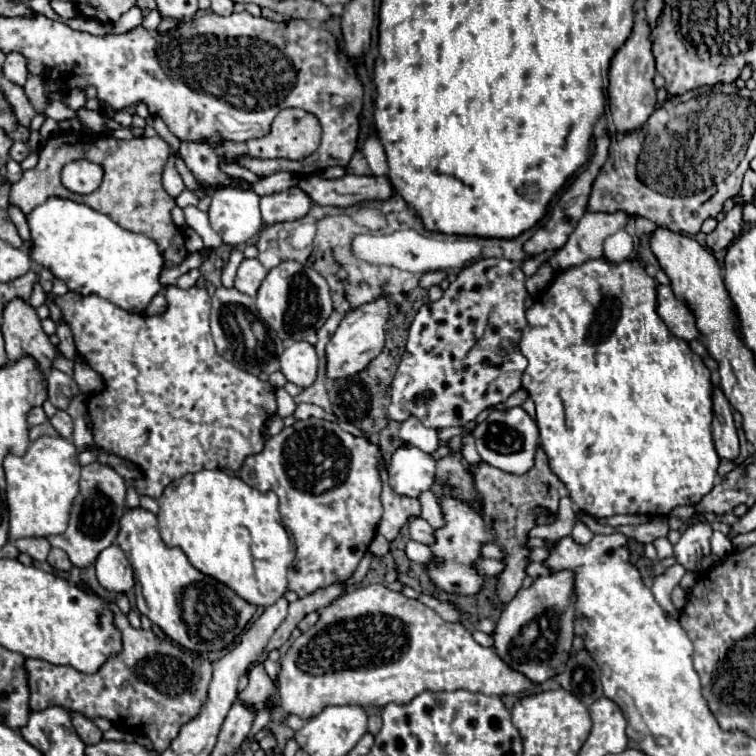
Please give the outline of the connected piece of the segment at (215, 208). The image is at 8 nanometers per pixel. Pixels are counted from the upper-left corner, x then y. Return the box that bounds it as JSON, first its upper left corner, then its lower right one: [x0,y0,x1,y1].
[208,189,264,247]

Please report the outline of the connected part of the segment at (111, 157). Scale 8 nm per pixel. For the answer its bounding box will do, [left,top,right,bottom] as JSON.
[10,133,188,265]

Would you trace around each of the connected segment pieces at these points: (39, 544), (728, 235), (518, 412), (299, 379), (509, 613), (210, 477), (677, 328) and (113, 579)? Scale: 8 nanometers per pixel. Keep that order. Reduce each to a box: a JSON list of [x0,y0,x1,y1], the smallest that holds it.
[[14,537,50,561],[706,205,744,251],[472,407,538,475],[280,341,318,387],[492,571,576,685],[158,471,296,607],[658,285,700,341],[96,545,134,593]]

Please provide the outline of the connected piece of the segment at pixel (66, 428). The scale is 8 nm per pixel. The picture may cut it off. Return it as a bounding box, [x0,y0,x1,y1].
[50,411,74,437]

